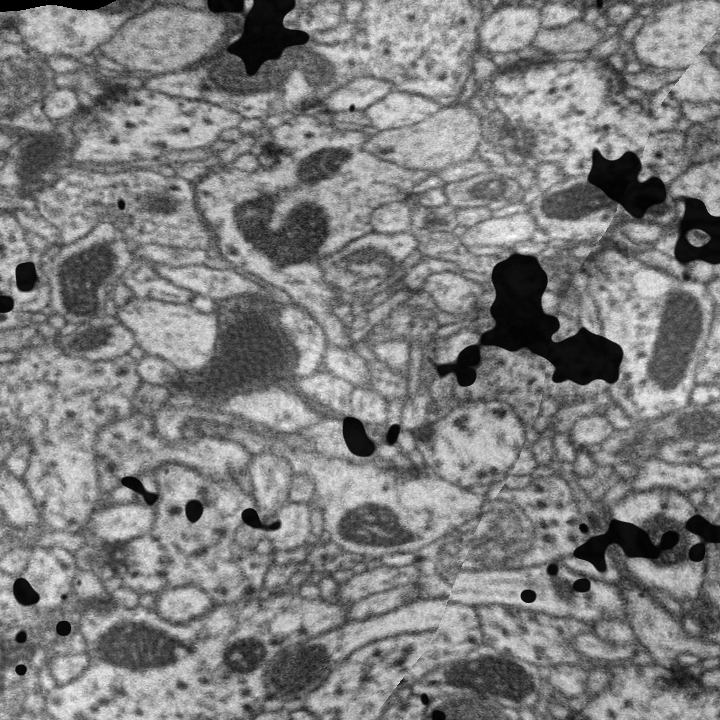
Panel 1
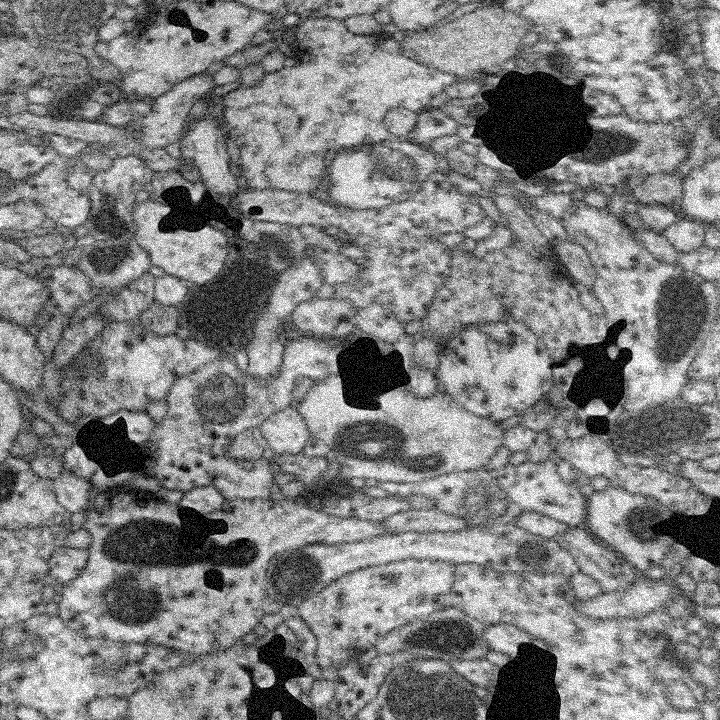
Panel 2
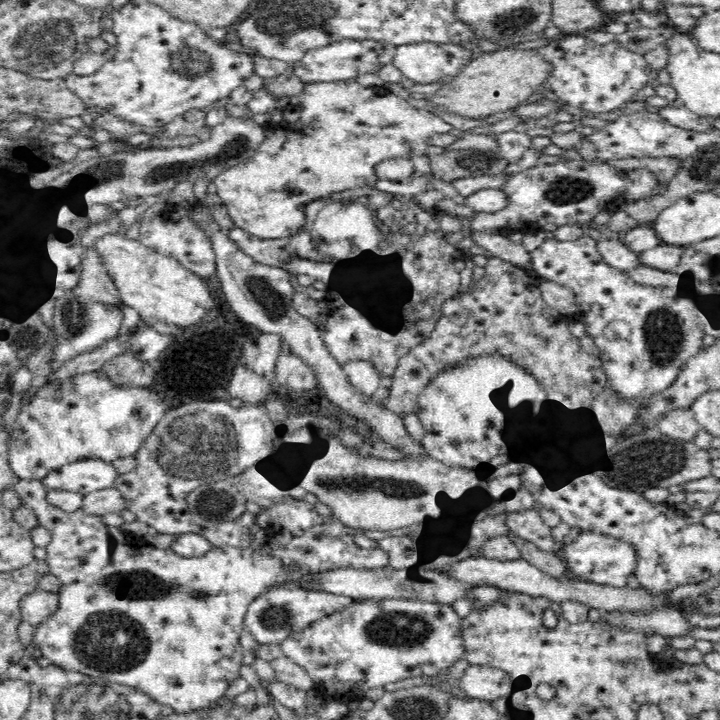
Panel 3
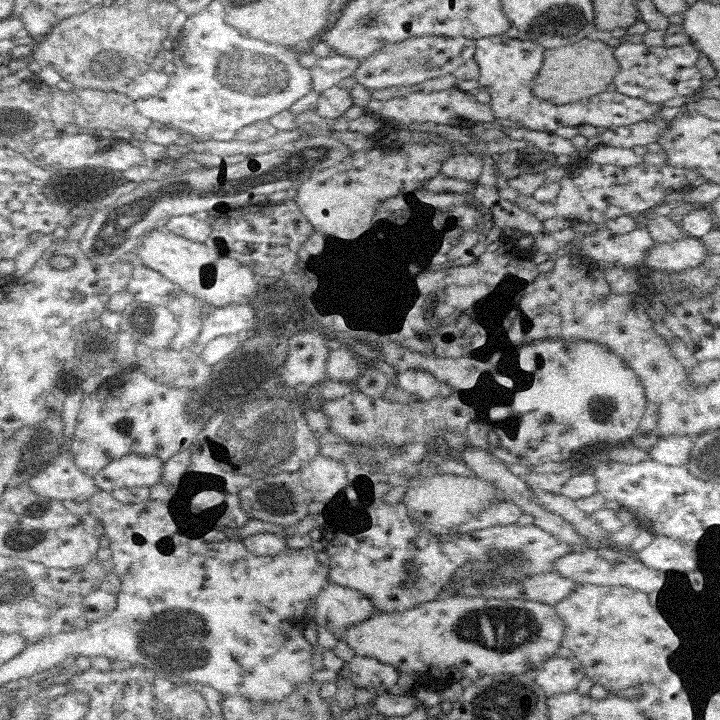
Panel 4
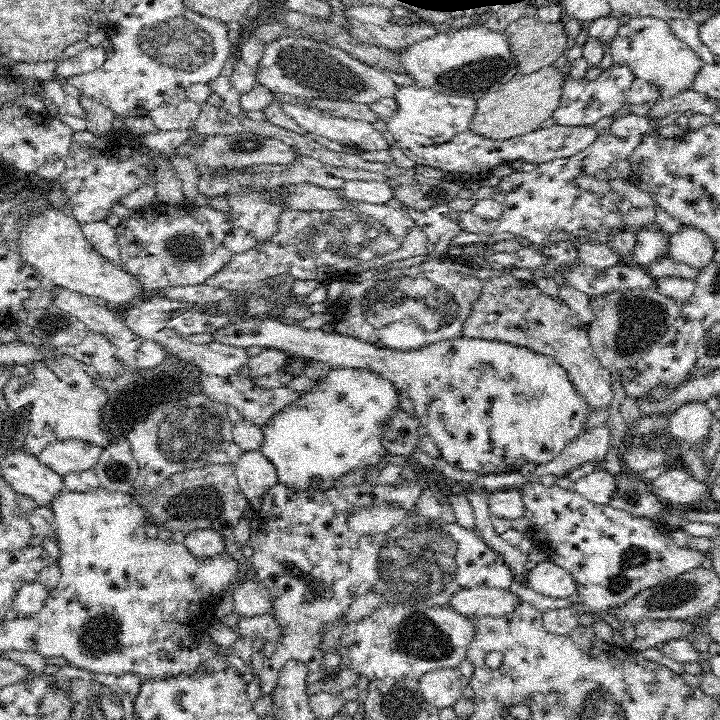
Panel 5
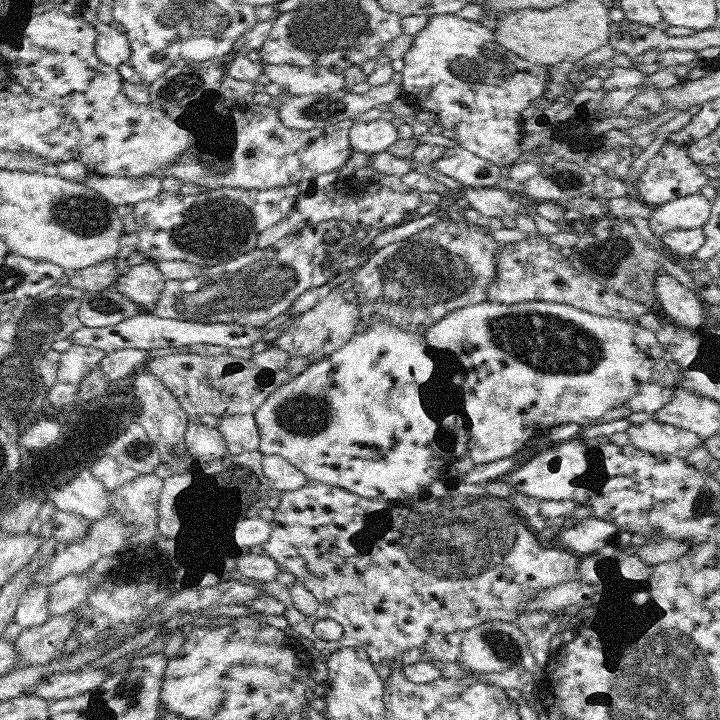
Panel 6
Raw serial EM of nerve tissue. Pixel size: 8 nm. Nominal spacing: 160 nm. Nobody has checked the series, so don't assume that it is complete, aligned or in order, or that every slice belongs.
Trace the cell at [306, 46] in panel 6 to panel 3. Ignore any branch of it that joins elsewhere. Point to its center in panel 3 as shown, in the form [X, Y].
[344, 61]

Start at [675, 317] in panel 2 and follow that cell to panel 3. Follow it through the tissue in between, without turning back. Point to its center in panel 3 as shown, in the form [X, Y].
[664, 333]

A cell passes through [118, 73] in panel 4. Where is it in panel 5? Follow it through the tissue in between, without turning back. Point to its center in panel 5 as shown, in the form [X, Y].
[34, 21]

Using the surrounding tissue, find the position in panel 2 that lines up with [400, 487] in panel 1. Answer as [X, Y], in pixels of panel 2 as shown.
[413, 412]

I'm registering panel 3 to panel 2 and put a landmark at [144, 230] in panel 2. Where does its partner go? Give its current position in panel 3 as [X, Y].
[130, 281]

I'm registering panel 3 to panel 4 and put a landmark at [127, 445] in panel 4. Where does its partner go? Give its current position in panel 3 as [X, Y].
[61, 444]

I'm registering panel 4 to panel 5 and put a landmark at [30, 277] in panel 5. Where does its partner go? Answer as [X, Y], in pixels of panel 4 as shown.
[125, 272]

